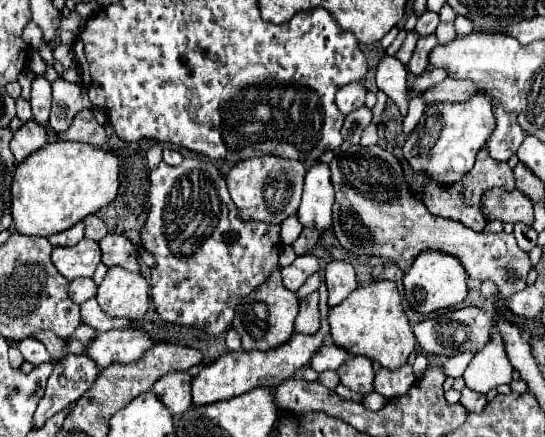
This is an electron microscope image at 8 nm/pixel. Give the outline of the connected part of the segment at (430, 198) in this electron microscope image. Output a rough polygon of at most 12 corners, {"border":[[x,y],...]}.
{"border":[[480,149],[456,185],[424,173],[422,201],[432,215],[482,231],[482,195],[514,189],[512,167]]}

